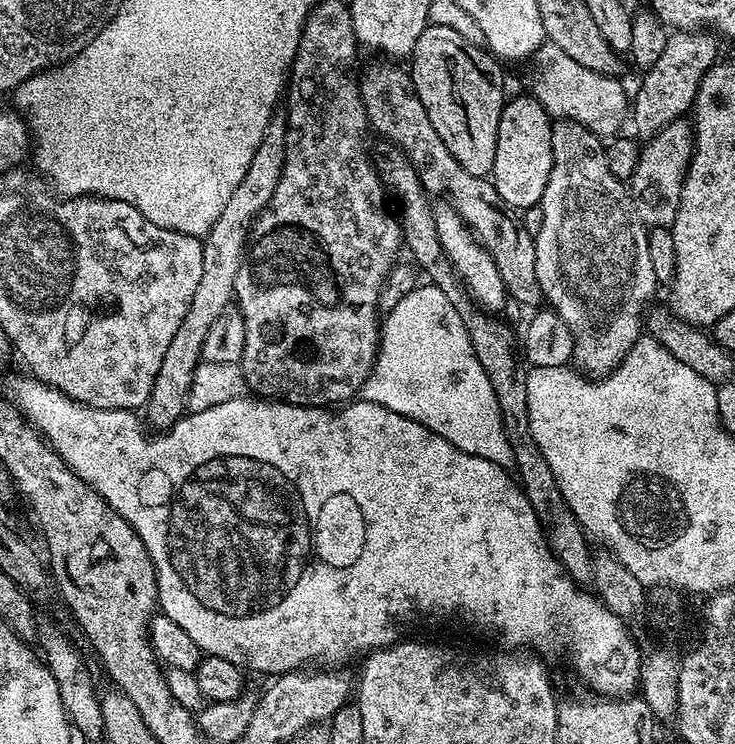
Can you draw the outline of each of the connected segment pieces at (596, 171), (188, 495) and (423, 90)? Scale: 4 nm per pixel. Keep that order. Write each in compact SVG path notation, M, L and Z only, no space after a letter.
M557 119L552 125L552 169L550 178L546 182L546 190L542 194L538 205L540 212L540 229L534 235L534 274L538 278L541 297L546 301L547 307L556 312L558 318L562 320L572 332L573 354L572 360L575 367L581 373L592 378L607 376L609 372L624 361L626 354L631 348L642 339L642 317L649 307L652 295L658 291L658 285L654 278L654 269L650 262L650 246L648 245L649 229L638 218L636 207L632 201L632 194L629 185L623 180L616 180L614 174L610 174L610 166L606 166L605 145L601 137L595 136L586 126L582 126L573 120Z
M31 374L23 375L9 378L7 399L51 444L71 472L89 484L114 511L126 518L126 522L130 522L138 538L142 538L156 571L159 611L166 618L178 622L178 626L198 642L201 653L226 658L226 662L234 662L245 669L253 668L256 672L265 672L268 678L275 678L315 665L312 664L315 660L320 666L344 666L340 664L354 659L356 652L367 654L378 648L389 648L397 643L396 631L418 619L420 612L424 616L456 615L500 636L504 643L501 645L512 650L545 648L552 652L555 648L565 648L572 659L573 670L584 679L583 687L599 695L624 698L637 691L642 652L639 647L636 649L634 641L628 640L629 625L615 616L591 591L584 592L588 590L564 571L559 560L552 555L552 548L538 522L538 514L534 514L534 506L530 506L524 489L513 479L509 469L458 450L458 446L446 442L446 438L434 434L434 430L426 430L426 426L363 398L329 410L282 404L243 394L201 412L189 411L163 434L148 436L149 429L142 420L140 425L135 411L91 408L70 399Z
M429 23L428 28L422 30L422 38L414 42L410 57L410 75L414 90L422 106L426 106L426 114L430 114L430 126L438 130L438 138L446 142L446 150L454 154L462 170L466 170L471 176L487 177L494 166L494 150L498 146L498 122L506 103L504 72L500 67L501 61L492 52L481 45L466 42L466 38L462 38L456 30L450 30L450 26Z

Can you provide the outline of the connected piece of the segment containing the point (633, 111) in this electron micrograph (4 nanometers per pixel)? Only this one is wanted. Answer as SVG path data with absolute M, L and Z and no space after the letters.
M708 30L695 32L673 31L668 37L666 47L655 64L647 69L642 86L630 108L630 118L637 132L649 140L674 120L685 117L695 105L696 94L701 78L713 67L718 56L717 37Z

